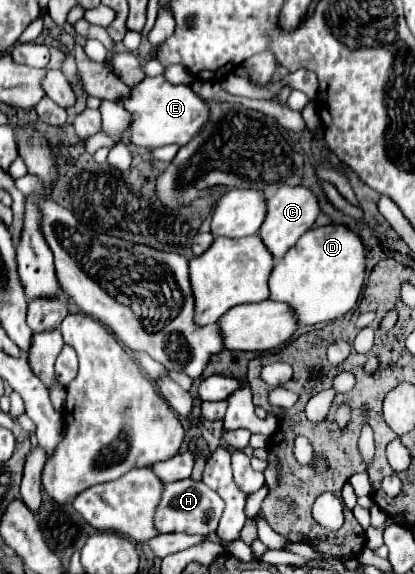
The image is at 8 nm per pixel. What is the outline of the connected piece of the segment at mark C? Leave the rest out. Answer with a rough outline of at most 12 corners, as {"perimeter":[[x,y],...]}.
{"perimeter":[[305,185],[279,187],[259,235],[281,259],[321,215]]}

